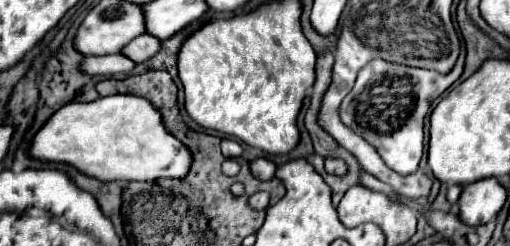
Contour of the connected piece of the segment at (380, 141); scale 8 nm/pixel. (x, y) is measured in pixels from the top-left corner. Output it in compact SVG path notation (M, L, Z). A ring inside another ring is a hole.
M372 59L362 71L358 71L356 83L342 99L340 117L356 135L376 147L382 161L406 177L418 171L418 163L424 153L424 115L434 99L444 93L460 75L464 63L460 61L448 75L436 71L408 67L384 59Z

